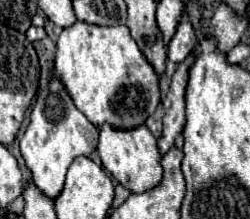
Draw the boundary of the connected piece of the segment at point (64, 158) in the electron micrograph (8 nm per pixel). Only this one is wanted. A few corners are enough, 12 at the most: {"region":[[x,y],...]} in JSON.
{"region":[[50,69],[20,151],[54,199],[72,159],[88,157],[98,127]]}

